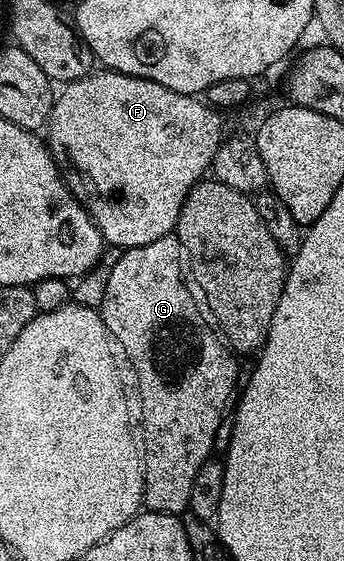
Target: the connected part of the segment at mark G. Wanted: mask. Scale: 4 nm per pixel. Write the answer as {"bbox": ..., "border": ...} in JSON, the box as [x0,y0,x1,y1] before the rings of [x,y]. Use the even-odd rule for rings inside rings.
{"bbox":[99,233,238,516],"border":[[[175,233],[162,236],[162,240],[154,240],[154,244],[142,244],[124,250],[113,270],[108,272],[106,296],[99,308],[106,328],[110,328],[118,344],[122,344],[126,356],[136,370],[136,379],[140,382],[140,403],[144,413],[143,505],[157,514],[177,516],[183,515],[188,510],[190,488],[194,488],[194,476],[198,476],[198,468],[202,468],[202,464],[209,461],[213,453],[218,424],[222,424],[222,416],[234,398],[238,369],[233,351],[225,345],[221,335],[210,325],[198,302],[196,307],[185,271],[184,274],[180,271],[180,262],[182,266],[180,241],[176,239]]]}

